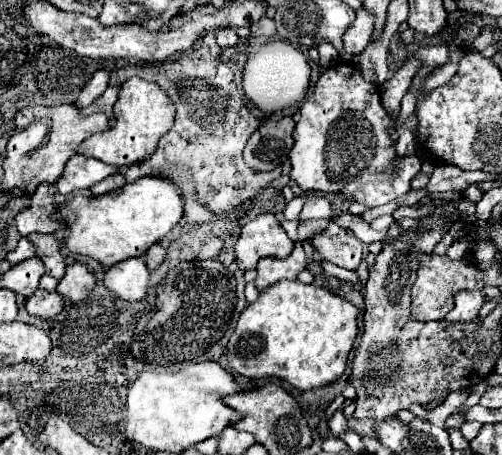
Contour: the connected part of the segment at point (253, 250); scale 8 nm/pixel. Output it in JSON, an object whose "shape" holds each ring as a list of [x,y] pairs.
{"shape":[[[263,213],[243,227],[235,243],[235,261],[241,271],[249,271],[255,269],[257,261],[263,257],[283,259],[291,255],[293,245],[295,243],[287,237],[275,215]]]}

